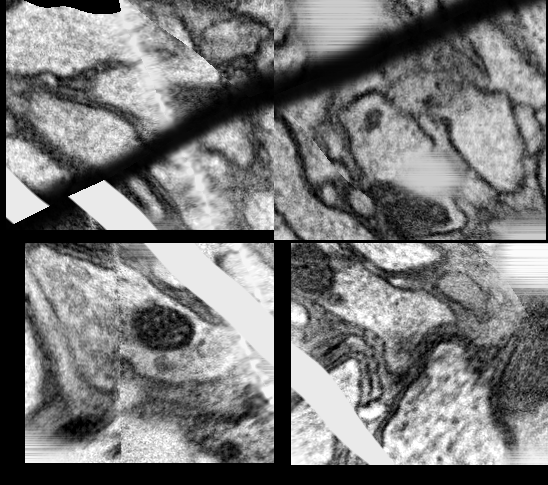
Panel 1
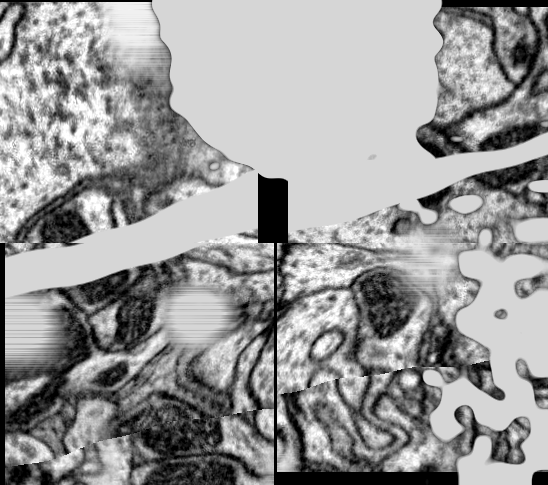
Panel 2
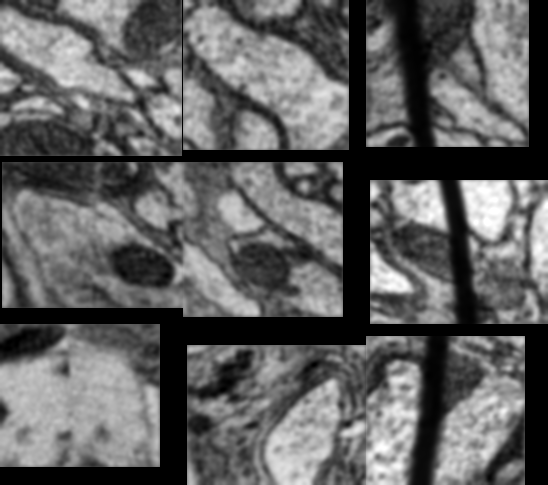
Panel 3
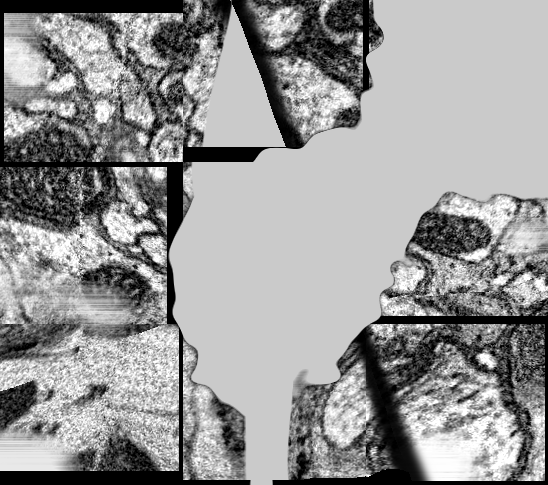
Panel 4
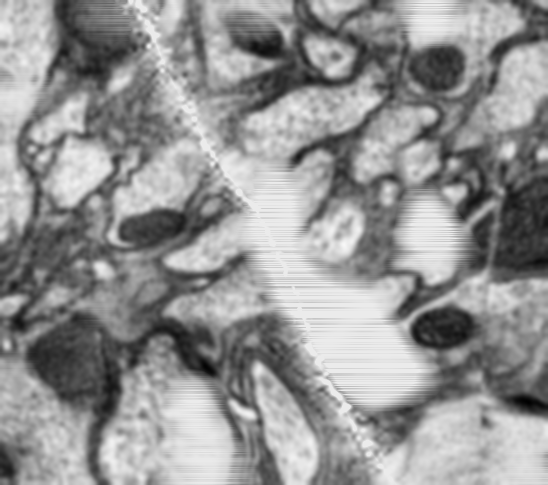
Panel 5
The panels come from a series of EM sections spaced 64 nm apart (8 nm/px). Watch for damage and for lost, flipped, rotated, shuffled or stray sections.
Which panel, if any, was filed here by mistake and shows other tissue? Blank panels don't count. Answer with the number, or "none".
2

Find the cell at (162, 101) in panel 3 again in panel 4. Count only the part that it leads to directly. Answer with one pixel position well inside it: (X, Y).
(168, 146)

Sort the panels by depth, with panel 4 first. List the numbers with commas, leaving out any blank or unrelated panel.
4, 5, 1, 3

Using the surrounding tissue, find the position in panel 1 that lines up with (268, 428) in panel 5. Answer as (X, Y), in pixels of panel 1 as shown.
(327, 441)

